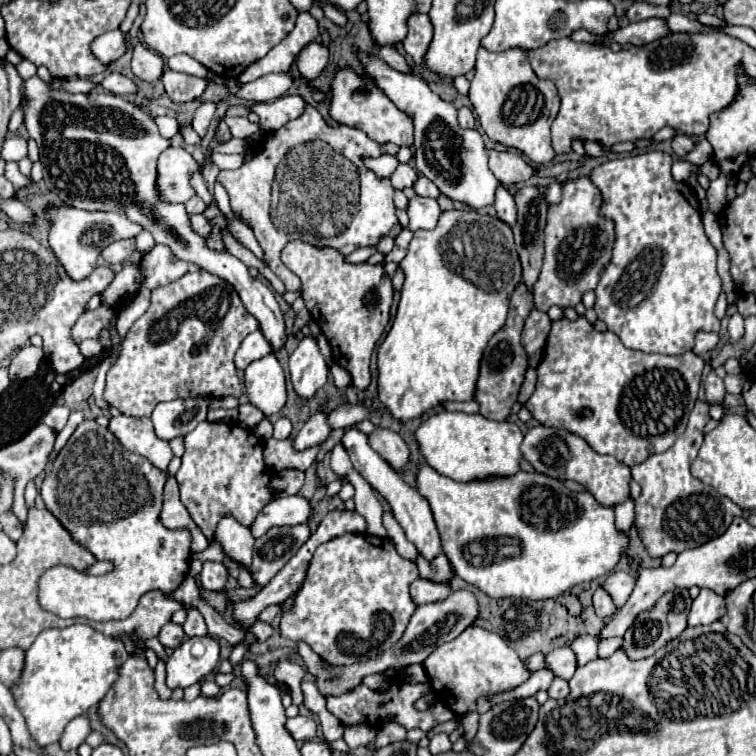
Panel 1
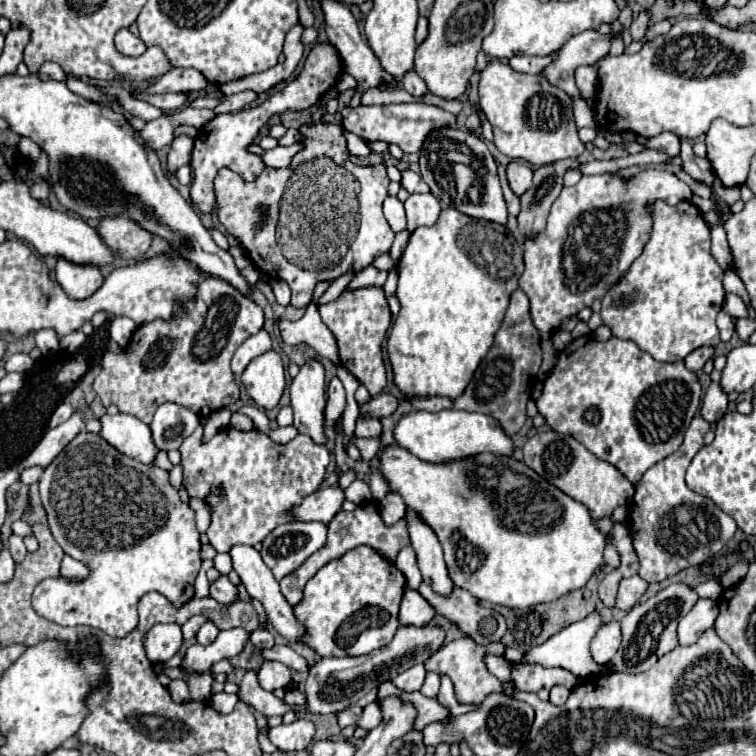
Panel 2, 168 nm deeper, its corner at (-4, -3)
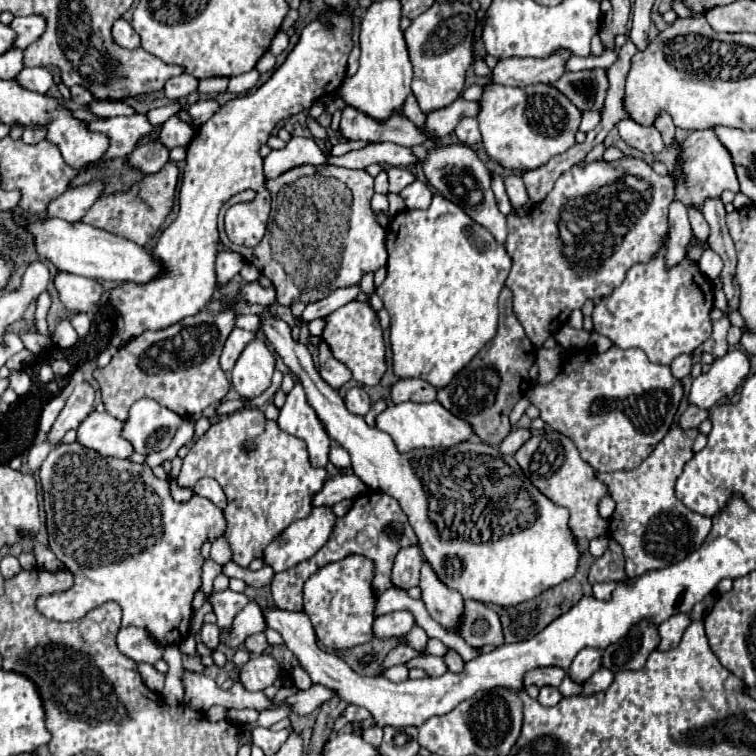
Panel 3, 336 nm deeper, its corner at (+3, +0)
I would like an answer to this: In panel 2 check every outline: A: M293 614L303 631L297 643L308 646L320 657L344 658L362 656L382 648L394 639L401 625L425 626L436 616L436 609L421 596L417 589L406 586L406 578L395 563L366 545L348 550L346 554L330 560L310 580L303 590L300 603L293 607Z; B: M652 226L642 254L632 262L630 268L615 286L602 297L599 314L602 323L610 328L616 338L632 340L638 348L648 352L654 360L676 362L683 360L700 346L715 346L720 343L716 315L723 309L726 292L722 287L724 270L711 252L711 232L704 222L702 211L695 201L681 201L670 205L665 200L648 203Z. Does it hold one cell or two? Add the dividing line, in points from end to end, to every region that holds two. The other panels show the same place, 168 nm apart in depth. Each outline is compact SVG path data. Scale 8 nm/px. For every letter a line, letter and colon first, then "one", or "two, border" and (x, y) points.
A: two, border (407, 588), (403, 592), (399, 604), (398, 618), (401, 624)
B: one

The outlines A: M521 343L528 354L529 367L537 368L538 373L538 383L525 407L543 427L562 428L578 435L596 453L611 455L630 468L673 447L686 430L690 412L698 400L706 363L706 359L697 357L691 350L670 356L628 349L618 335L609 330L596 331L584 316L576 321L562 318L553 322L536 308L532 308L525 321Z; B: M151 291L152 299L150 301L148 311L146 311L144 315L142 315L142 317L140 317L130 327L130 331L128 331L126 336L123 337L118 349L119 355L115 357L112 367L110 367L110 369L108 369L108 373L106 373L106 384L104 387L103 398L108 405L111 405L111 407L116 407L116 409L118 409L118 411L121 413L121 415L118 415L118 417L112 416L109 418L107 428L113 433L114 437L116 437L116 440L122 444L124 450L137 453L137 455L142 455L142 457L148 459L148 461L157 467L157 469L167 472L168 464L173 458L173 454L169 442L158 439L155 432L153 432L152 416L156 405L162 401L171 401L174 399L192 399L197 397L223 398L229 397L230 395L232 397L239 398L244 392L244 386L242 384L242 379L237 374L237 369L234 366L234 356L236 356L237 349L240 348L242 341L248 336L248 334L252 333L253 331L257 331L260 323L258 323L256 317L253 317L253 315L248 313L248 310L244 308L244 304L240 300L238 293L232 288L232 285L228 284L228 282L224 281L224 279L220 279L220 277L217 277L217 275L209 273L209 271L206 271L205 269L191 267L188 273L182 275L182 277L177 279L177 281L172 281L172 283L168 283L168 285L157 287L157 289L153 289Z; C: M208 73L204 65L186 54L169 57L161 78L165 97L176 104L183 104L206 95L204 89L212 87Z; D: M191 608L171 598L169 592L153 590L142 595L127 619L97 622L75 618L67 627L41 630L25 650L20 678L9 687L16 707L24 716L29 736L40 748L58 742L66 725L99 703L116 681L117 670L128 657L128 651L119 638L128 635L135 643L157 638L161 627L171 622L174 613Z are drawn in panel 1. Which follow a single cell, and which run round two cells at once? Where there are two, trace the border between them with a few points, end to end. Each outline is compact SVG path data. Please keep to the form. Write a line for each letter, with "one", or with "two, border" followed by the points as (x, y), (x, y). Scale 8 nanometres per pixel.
A: two, border (552, 321), (545, 340), (544, 353), (537, 368)
B: two, border (121, 414), (149, 415), (151, 417)
C: two, border (165, 69), (169, 68), (172, 71), (206, 78)
D: two, border (74, 622), (83, 621), (105, 635), (118, 639)

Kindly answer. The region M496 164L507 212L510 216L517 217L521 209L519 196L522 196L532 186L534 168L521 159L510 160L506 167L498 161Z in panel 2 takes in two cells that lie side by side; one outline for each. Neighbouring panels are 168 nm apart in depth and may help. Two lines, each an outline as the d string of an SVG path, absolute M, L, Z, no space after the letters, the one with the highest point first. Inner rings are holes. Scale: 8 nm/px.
M521 159L510 160L509 164L505 167L505 174L509 182L510 189L518 197L522 196L528 188L532 186L534 177L534 168L521 161Z
M496 161L496 164L500 185L507 205L507 212L510 216L517 217L521 209L520 199L516 194L514 194L514 192L512 192L512 189L510 189L509 182L505 174L505 166L502 166L498 161Z

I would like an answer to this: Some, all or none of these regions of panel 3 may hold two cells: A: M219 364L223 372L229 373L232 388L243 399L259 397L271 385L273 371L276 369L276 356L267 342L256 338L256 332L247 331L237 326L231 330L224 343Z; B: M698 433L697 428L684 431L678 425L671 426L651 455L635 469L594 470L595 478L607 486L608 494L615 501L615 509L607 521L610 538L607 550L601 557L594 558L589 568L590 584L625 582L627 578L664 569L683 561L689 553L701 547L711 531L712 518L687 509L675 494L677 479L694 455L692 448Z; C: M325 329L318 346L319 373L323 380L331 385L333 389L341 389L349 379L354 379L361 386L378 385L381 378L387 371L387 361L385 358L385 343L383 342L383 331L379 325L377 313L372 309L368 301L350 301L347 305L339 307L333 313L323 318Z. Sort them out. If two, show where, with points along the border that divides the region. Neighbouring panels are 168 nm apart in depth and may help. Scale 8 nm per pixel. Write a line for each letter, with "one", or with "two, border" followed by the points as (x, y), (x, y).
A: two, border (256, 338), (253, 338), (242, 349), (229, 372)
B: two, border (610, 539), (612, 538), (620, 546), (624, 558), (624, 571), (627, 577)
C: two, border (322, 337), (331, 353), (348, 368), (352, 377)

